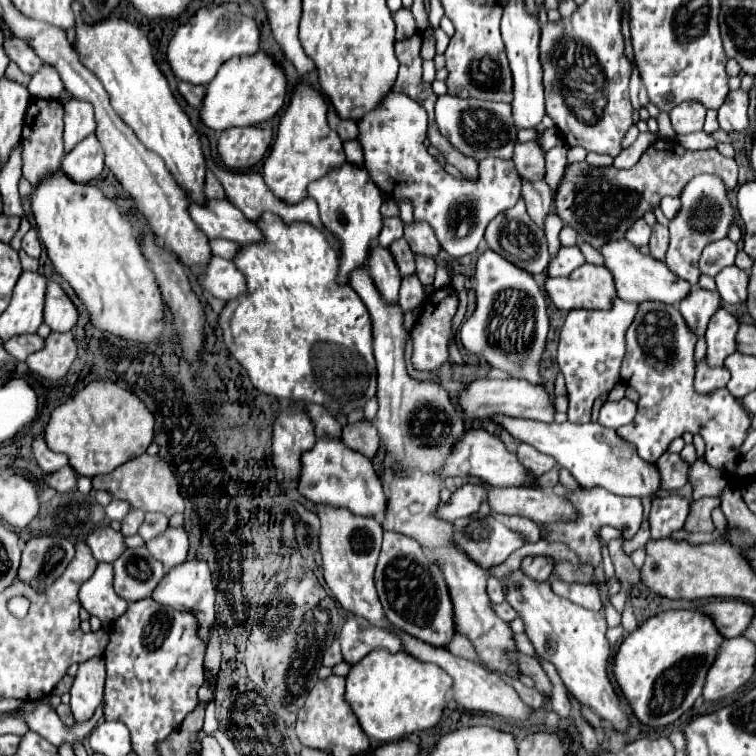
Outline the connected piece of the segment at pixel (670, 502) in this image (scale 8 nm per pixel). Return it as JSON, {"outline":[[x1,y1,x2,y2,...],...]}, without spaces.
{"outline":[[679,494,665,498,655,498,649,514,651,538,669,538,673,532,681,530,689,514,691,502]]}

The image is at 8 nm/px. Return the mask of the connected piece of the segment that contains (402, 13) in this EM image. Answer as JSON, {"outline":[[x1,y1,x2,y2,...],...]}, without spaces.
{"outline":[[401,8,393,14,393,22,397,26,397,40,403,40,403,38,409,38,417,32,417,26,415,26,415,20,411,16,411,12,407,8]]}

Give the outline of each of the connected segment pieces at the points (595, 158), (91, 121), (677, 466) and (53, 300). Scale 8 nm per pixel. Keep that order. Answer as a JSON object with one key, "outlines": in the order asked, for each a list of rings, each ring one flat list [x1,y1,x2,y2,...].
{"outlines":[[[589,152,587,154,587,164,589,166,595,166,595,168,603,168,603,166,611,166,613,164,613,158,611,156,603,156,603,154]],[[69,98,65,104,65,152,73,150,83,138,95,132,95,118,93,106,89,102]],[[665,452,657,462,657,472,661,474,661,488,674,490,688,483,689,464,681,460,679,454]],[[57,282,47,284,43,322,53,332,69,332,77,322,77,310]]]}

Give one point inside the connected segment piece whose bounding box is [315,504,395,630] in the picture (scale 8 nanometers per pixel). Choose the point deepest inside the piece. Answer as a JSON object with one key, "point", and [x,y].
{"point":[349,544]}

